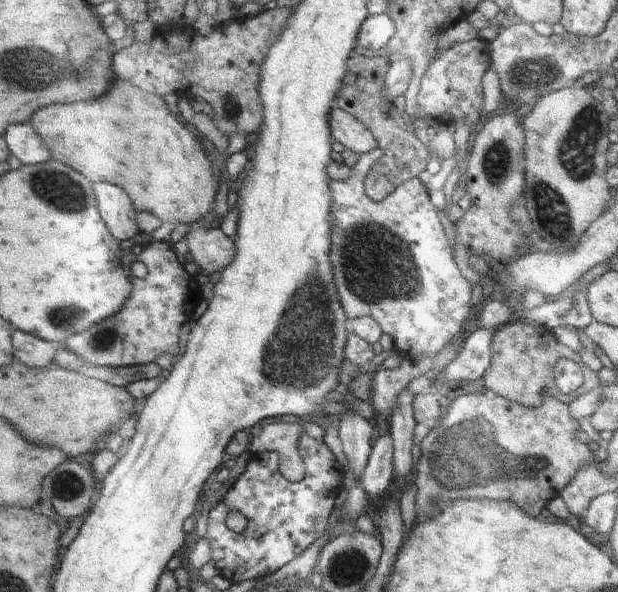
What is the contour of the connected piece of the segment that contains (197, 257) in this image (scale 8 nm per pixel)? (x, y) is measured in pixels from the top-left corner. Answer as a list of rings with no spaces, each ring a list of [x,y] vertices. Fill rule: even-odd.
[[[214,228],[189,230],[186,242],[188,242],[189,266],[200,268],[203,274],[224,268],[234,256],[232,240]]]

